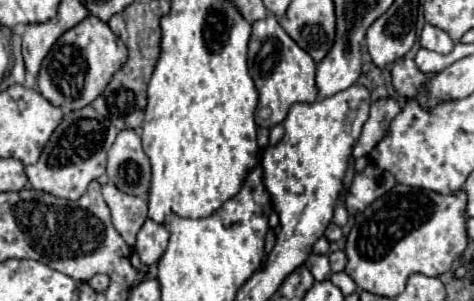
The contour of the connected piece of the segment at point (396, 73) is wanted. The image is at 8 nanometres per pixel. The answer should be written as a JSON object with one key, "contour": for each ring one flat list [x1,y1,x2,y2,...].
{"contour":[[399,59,393,63,393,67,390,69,391,83,395,87,395,91,399,93,399,96,405,99,413,97,427,81,429,81,429,75,423,73,413,59]]}

